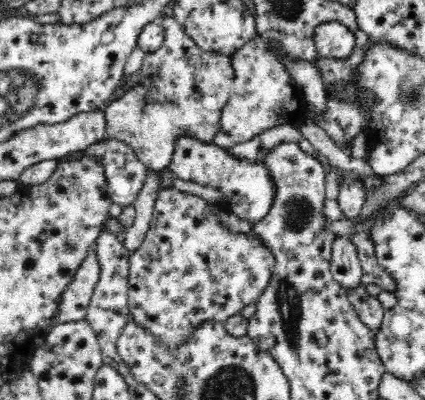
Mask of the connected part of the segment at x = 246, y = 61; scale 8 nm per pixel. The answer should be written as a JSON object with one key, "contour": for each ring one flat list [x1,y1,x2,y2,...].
{"contour":[[256,36,230,56,233,68,231,95,220,116,220,132,214,144,226,149,249,141,271,128,300,126,310,117,301,89,285,71,277,56,266,48,266,40]]}

